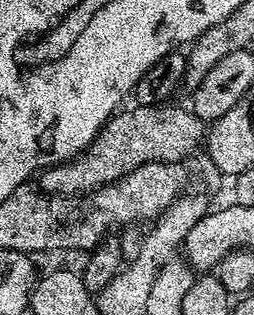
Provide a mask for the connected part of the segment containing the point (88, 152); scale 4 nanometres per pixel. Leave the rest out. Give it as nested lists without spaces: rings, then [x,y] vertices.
[[[171,105],[133,106],[115,111],[78,158],[45,168],[40,175],[41,190],[51,197],[78,197],[121,179],[140,165],[181,164],[182,159],[203,146],[204,124],[195,117],[193,110],[186,108],[185,111],[182,107]]]

